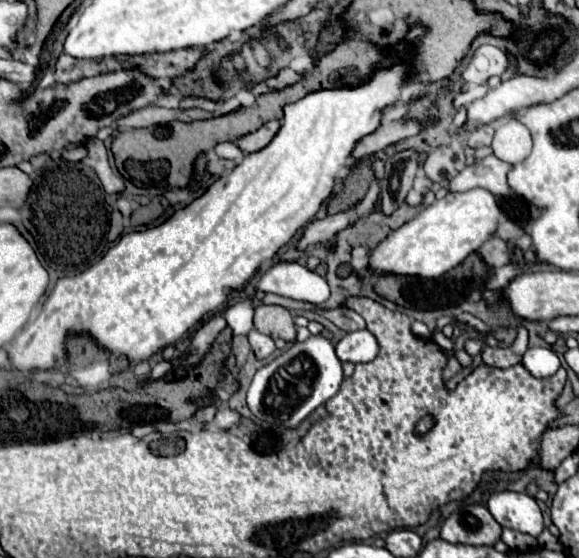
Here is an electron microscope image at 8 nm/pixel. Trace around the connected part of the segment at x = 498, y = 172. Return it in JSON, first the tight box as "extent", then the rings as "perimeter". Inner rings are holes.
{"extent":[450,156,512,198],"perimeter":[[[486,156],[480,162],[466,166],[458,176],[450,180],[452,192],[466,192],[472,188],[484,188],[490,190],[496,198],[512,194],[506,184],[506,174],[510,170],[510,164],[502,162],[496,156]]]}

